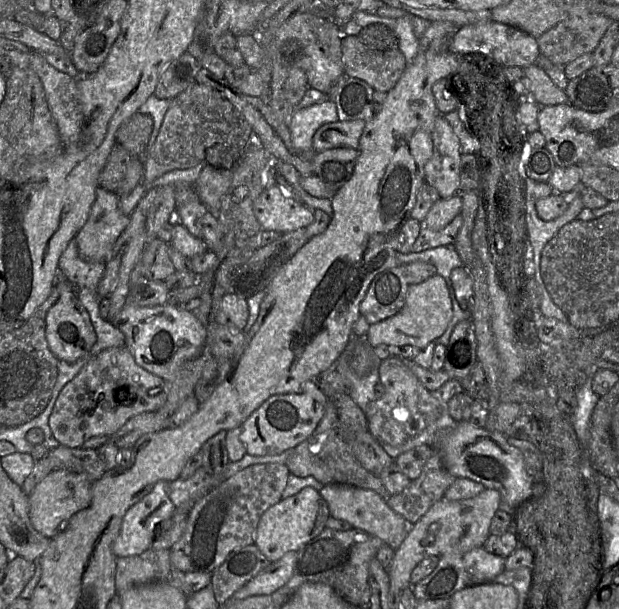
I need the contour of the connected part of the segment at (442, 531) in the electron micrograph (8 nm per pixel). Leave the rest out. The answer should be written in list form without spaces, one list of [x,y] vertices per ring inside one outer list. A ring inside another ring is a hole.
[[[484,489],[475,497],[446,501],[437,501],[412,525],[406,538],[397,549],[387,568],[390,587],[403,590],[412,586],[410,577],[415,566],[429,556],[440,557],[447,553],[465,553],[476,547],[483,547],[489,534],[490,522],[499,509],[501,495],[497,490]]]

